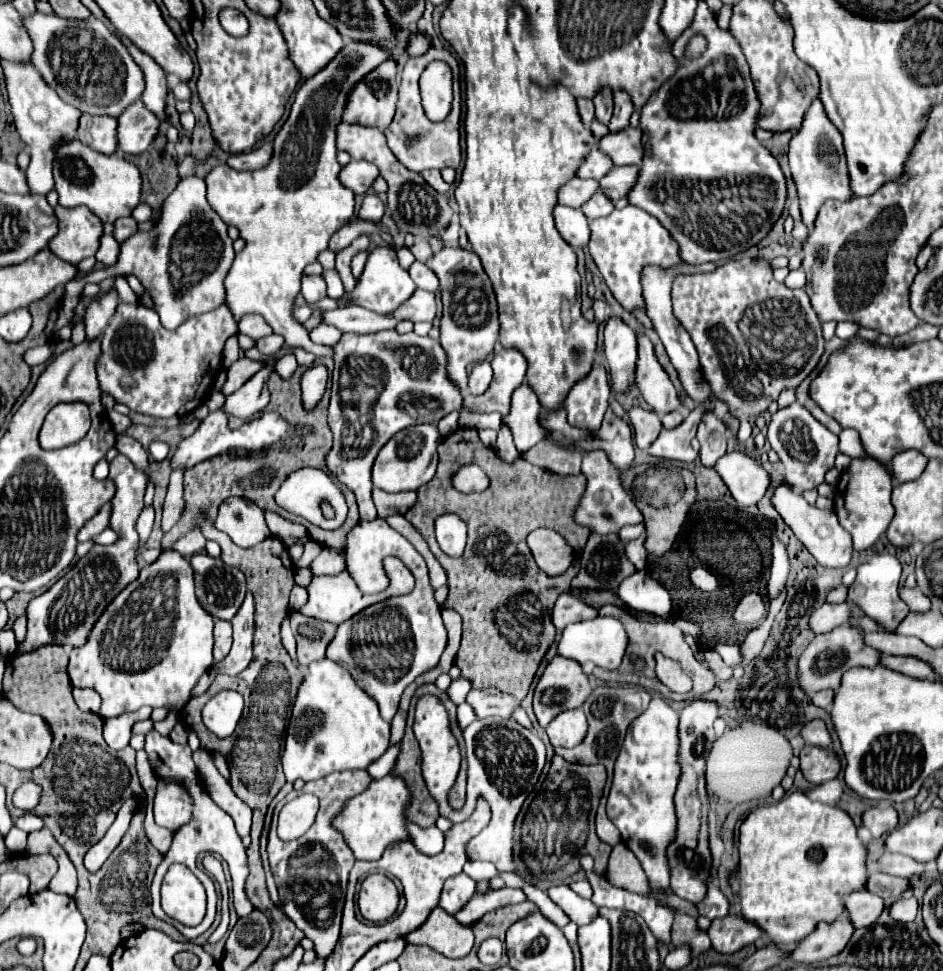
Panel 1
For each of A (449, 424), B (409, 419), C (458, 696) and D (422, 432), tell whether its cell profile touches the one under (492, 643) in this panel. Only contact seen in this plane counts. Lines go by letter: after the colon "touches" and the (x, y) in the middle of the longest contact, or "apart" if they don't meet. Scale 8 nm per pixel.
A: touches (451, 432)
B: touches (468, 427)
C: touches (468, 679)
D: touches (438, 444)

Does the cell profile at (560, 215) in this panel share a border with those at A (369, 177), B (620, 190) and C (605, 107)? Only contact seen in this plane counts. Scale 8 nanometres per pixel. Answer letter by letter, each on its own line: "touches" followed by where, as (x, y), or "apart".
A: apart
B: apart
C: apart

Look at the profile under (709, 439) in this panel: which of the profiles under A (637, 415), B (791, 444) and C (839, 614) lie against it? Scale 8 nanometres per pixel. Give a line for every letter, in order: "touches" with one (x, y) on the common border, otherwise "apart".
A: apart
B: apart
C: apart

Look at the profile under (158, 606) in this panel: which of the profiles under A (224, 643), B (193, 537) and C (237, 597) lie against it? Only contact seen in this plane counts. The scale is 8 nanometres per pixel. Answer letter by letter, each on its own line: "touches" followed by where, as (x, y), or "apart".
A: touches (213, 641)
B: touches (178, 551)
C: touches (196, 594)

